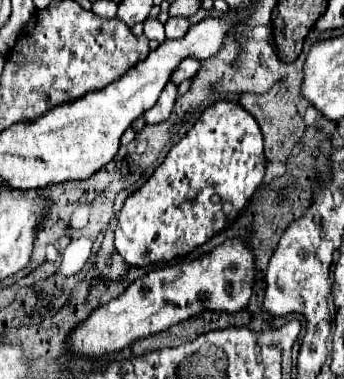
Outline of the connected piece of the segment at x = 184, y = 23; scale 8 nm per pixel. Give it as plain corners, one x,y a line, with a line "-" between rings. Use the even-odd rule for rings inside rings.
169,17
165,23
165,35
167,39
179,39
187,33
189,19
187,17

